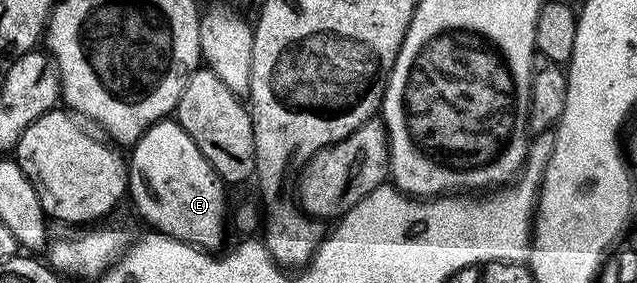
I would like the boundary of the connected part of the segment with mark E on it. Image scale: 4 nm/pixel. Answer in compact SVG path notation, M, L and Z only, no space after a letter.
M167 118L153 126L131 147L132 159L126 162L127 197L149 222L153 231L188 242L202 250L216 252L224 242L225 183L210 168L206 156L198 152L198 144L175 119Z

